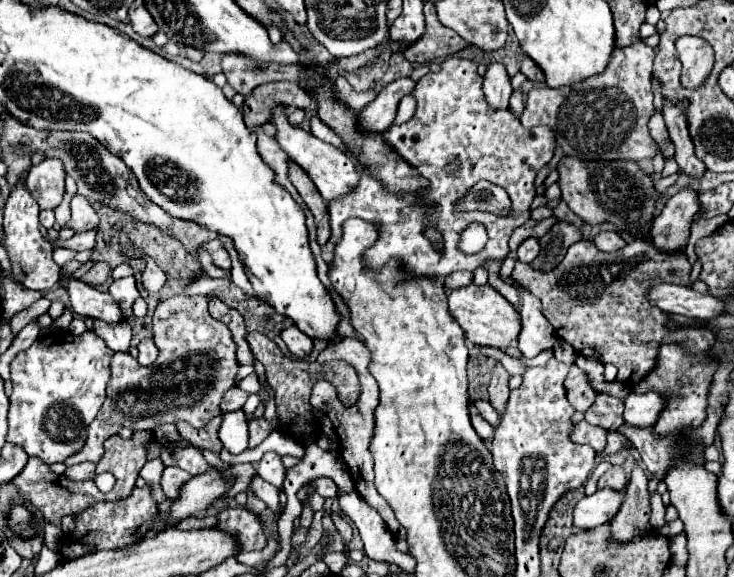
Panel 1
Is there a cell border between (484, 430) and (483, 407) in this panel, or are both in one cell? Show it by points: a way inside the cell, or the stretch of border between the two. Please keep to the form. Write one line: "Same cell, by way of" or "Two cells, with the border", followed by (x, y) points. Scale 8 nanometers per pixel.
Two cells, with the border (474, 404), (477, 411), (483, 416), (483, 419), (495, 427)

